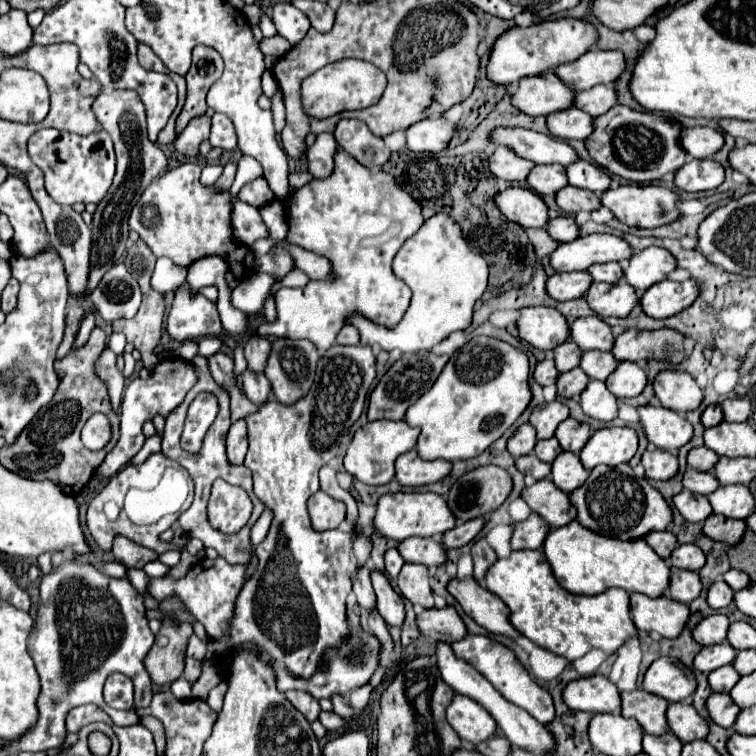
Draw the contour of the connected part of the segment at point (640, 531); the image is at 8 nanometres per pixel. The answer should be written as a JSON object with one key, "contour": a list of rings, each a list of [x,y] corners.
{"contour":[[[596,466],[588,480],[570,494],[572,504],[578,510],[578,522],[602,536],[618,538],[618,540],[638,540],[648,532],[666,530],[672,522],[672,510],[662,498],[662,494],[650,486],[650,482],[642,476],[636,478],[632,470],[618,470],[608,466]]]}

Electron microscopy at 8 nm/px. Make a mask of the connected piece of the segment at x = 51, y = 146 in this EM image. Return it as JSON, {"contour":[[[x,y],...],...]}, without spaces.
{"contour":[[[40,128],[28,140],[28,154],[32,162],[44,172],[44,188],[58,204],[98,204],[106,196],[114,178],[114,146],[108,132],[104,130],[80,136],[56,128]]]}

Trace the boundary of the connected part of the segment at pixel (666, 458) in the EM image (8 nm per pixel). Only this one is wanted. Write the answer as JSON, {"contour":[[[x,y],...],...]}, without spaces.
{"contour":[[[646,450],[642,456],[642,466],[646,470],[646,478],[670,480],[678,472],[678,458],[666,450]]]}

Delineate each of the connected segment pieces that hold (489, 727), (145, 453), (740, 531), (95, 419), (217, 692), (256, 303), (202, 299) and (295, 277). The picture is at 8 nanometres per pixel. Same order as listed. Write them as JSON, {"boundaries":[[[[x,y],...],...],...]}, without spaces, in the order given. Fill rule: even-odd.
{"boundaries":[[[[462,694],[454,696],[446,714],[448,714],[450,726],[458,732],[458,736],[472,744],[480,744],[492,738],[498,728],[496,720],[488,714],[484,706],[480,706],[478,702]]],[[[156,433],[154,436],[150,438],[146,438],[142,449],[140,450],[140,454],[136,454],[134,458],[132,458],[132,462],[130,464],[142,464],[150,454],[160,452],[161,451],[161,436],[159,433]]],[[[712,514],[706,522],[704,522],[704,534],[716,542],[724,542],[728,546],[738,544],[740,536],[744,536],[746,532],[746,524],[742,520],[734,520],[734,518],[726,518],[720,514]]],[[[92,414],[82,428],[82,444],[88,450],[102,450],[112,436],[112,426],[104,414]],[[90,436],[90,438],[88,438]]],[[[222,680],[216,688],[210,690],[206,704],[208,704],[214,712],[220,712],[220,708],[222,708],[222,700],[224,700],[224,692],[226,692],[226,680]]],[[[256,274],[252,280],[242,280],[230,294],[230,302],[244,314],[258,314],[264,306],[264,298],[270,292],[274,278],[268,274]]],[[[178,288],[168,314],[168,334],[178,342],[220,336],[222,324],[216,302],[198,292],[190,292],[190,288]]],[[[294,270],[287,274],[280,282],[276,282],[272,286],[272,294],[276,294],[282,287],[304,287],[309,282],[308,276],[299,271]]]]}

